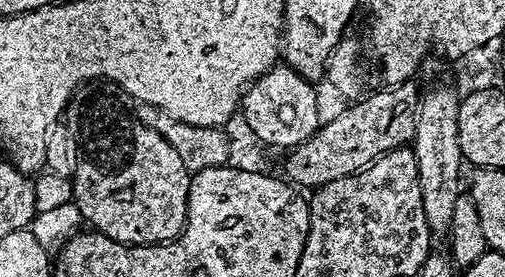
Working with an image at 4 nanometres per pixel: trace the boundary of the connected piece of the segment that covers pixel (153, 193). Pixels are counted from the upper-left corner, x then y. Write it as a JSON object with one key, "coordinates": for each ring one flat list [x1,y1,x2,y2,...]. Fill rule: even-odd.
{"coordinates":[[91,81,86,85,80,86,75,94,71,96,71,102,67,104,65,112,66,118,69,120,71,132,75,134,76,161,75,171,69,177,71,183,70,198,75,204,75,208,79,210,82,222,90,225,99,234,109,237,118,243,125,243,132,247,146,247,148,243,165,243,169,239,175,239,181,234,183,224,187,221,187,197,189,195,189,185,191,184,191,175,187,170,187,166,181,161,181,156,177,153,177,149,173,149,173,145,169,145,169,141,165,141,165,137,161,137,161,133,157,133,153,129,149,129,149,125,141,125,141,121,136,119,130,110,123,111,123,107,119,104,119,99,115,96,116,88,107,81]]}

